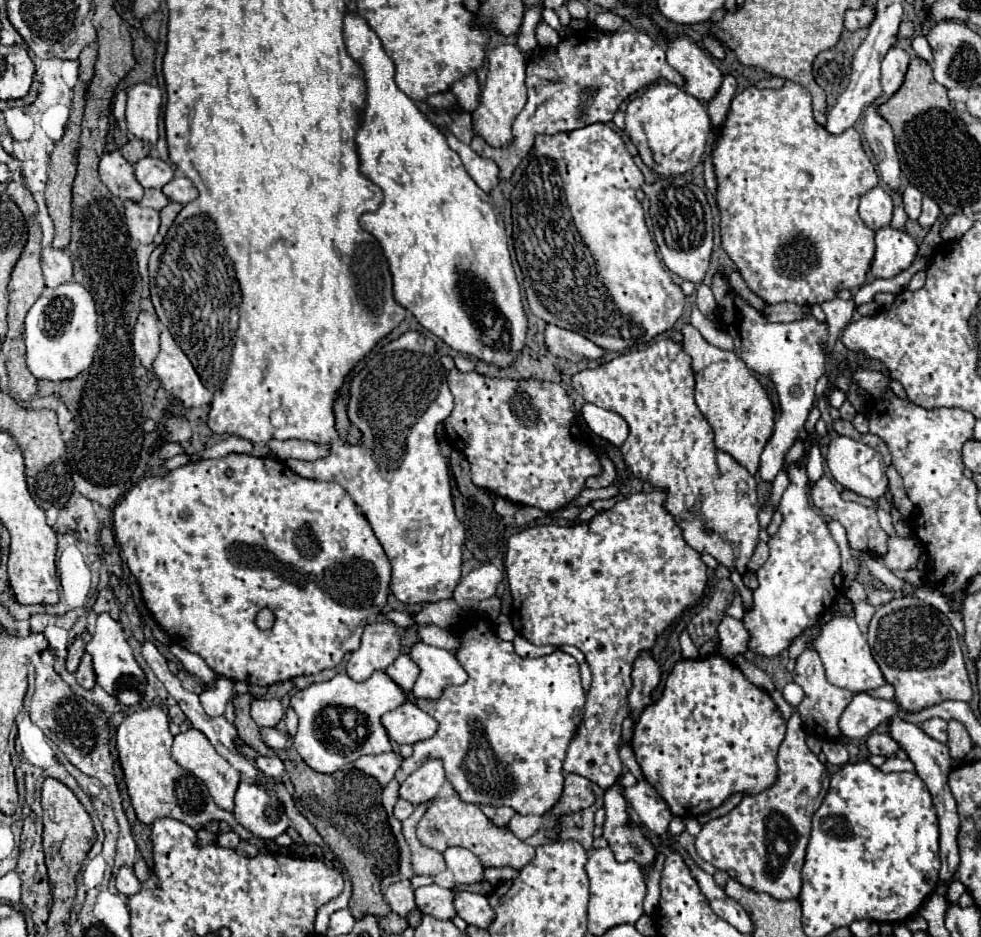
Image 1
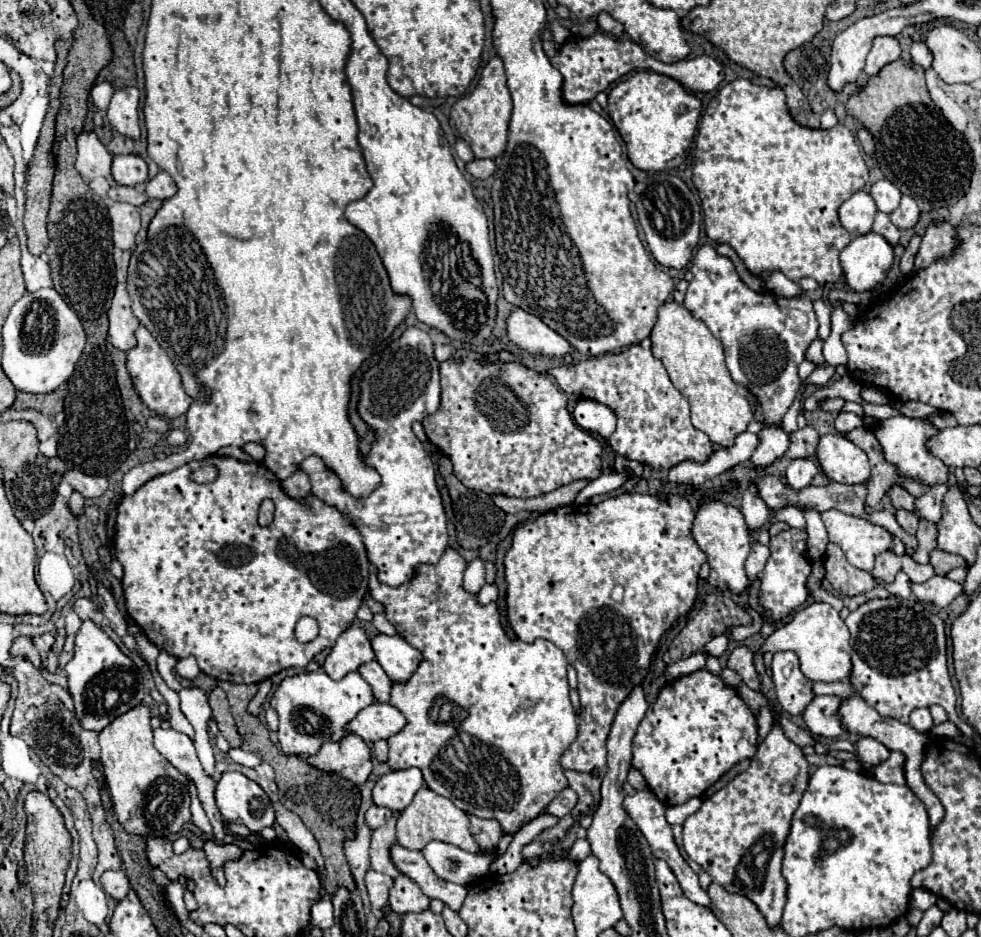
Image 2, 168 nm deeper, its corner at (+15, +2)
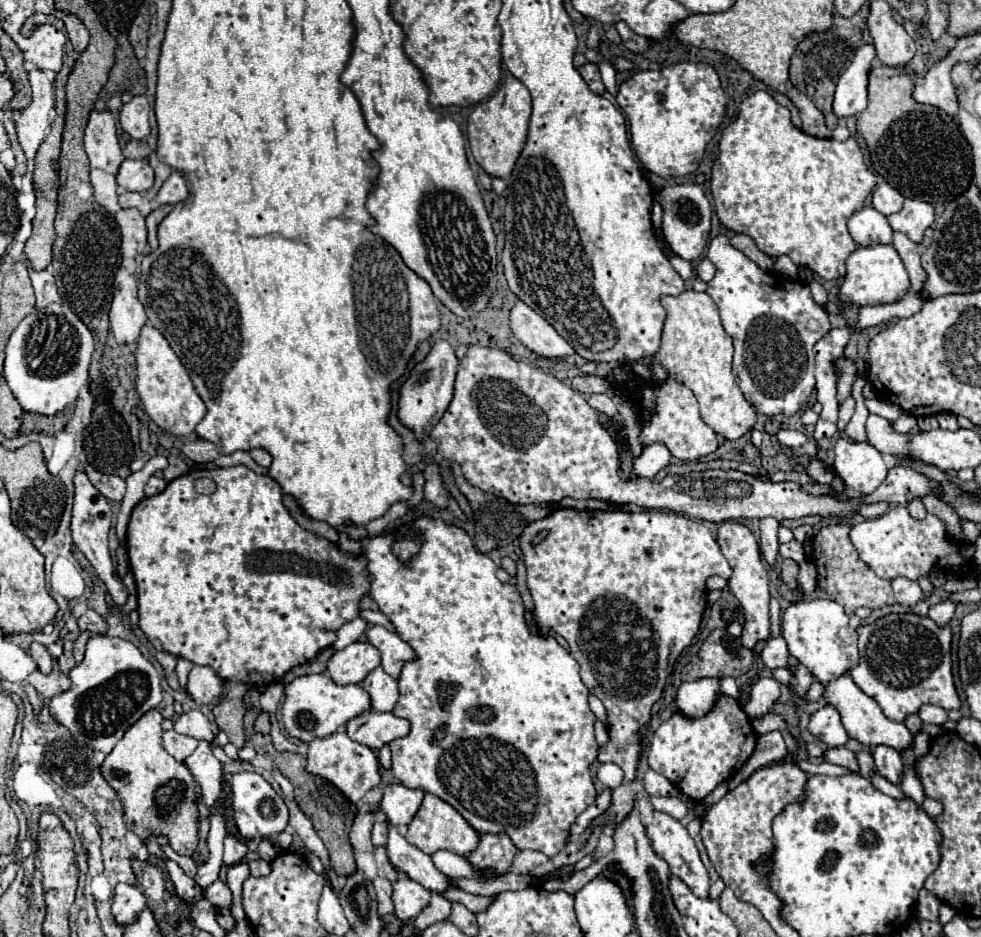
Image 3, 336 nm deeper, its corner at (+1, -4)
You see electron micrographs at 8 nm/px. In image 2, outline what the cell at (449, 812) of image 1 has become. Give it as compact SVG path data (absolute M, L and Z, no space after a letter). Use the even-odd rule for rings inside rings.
M422 786L416 792L414 800L410 802L410 806L400 814L400 818L396 822L396 838L400 840L400 846L404 846L408 850L422 850L428 842L440 840L440 842L458 846L458 848L462 848L466 852L480 854L480 848L478 848L476 840L470 834L468 814L462 812L460 808L456 808L448 798L432 792L426 786Z

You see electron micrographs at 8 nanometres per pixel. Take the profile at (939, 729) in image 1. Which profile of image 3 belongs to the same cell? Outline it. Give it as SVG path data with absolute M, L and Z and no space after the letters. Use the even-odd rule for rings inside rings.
M932 704L922 706L922 710L918 712L918 716L920 716L920 720L924 724L938 724L938 726L942 726L948 720L946 710L942 710L940 706L932 706Z

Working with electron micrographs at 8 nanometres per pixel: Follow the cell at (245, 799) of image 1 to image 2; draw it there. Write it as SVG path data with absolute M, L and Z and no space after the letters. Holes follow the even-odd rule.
M224 772L222 774L222 778L216 784L216 804L226 822L244 824L252 832L260 832L262 828L274 824L274 808L268 800L266 792L256 782L252 782L250 778L246 778L240 772Z

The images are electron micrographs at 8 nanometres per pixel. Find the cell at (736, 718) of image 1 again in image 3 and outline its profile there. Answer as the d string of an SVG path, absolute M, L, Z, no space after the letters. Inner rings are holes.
M718 694L716 704L706 716L688 718L676 712L658 726L648 746L648 766L672 780L680 794L694 802L702 802L718 784L730 780L730 776L744 766L756 748L756 740L758 736L754 736L752 724L740 702L732 696Z

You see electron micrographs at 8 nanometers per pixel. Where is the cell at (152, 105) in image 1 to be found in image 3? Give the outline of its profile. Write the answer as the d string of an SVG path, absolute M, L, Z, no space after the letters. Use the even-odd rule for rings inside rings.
M134 96L128 104L122 106L120 110L120 124L126 134L130 134L134 140L144 140L150 134L150 124L148 124L148 100L146 96Z

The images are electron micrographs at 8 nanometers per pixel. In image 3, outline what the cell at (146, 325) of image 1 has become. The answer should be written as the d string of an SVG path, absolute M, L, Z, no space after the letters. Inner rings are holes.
M124 268L118 270L114 280L114 300L110 308L110 330L118 344L132 344L138 340L142 326L146 324L144 306L136 296L136 278L132 278Z

